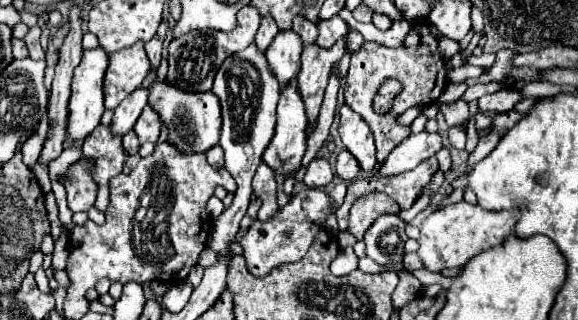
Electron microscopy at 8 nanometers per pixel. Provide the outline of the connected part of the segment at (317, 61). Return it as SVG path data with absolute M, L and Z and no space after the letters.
M338 40L330 50L322 50L316 44L304 48L302 70L296 76L296 84L298 84L300 96L306 104L308 126L312 126L316 122L332 68L334 68L334 64L340 62L340 58L344 54L346 54L344 40Z

